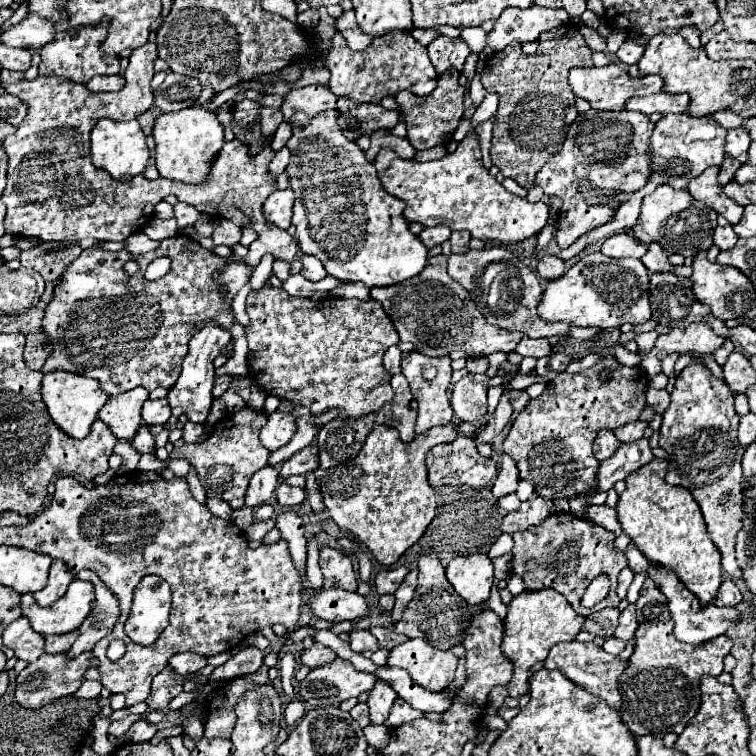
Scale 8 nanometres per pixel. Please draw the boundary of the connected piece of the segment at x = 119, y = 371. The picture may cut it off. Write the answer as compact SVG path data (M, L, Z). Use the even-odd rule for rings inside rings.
M186 234L164 240L158 250L138 256L126 250L84 250L66 268L54 288L54 298L44 310L42 330L52 342L52 352L42 372L66 370L94 378L108 396L118 396L136 386L148 392L158 386L172 388L194 332L208 322L226 330L232 328L232 300L246 280L246 264L226 262ZM162 256L172 262L168 274L154 282L144 280L148 264ZM128 260L138 262L138 272L134 276L128 276L124 270ZM216 270L222 270L218 278L212 276ZM222 286L226 288L226 296L220 294Z

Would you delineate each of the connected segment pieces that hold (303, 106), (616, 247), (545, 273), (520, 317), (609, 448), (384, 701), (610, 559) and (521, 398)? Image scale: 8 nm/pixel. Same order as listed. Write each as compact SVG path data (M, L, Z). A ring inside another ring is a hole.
M312 84L300 90L292 90L282 104L282 112L284 112L284 120L290 120L292 114L296 112L306 112L306 114L316 114L322 110L330 110L336 108L336 96L322 84Z
M626 232L610 236L610 238L602 244L602 248L600 248L602 254L612 256L612 258L622 258L622 256L642 258L642 256L646 254L646 250L648 250L646 244L642 244L640 240L636 240L634 236L626 234Z
M544 256L544 258L540 258L540 262L536 266L536 272L538 272L540 278L550 282L550 280L560 278L564 274L564 268L566 268L564 260L560 260L556 256Z
M486 248L486 250L470 250L466 254L450 254L448 274L470 292L470 296L474 298L478 308L484 312L490 324L506 328L506 330L518 330L530 338L550 338L550 336L570 338L570 328L566 324L546 322L538 316L536 308L538 308L538 300L542 298L540 278L510 250ZM492 282L494 282L494 296L490 296ZM496 306L504 308L504 312L492 312Z
M600 432L594 442L594 456L598 460L608 460L610 456L614 456L618 446L620 446L620 442L612 432Z
M376 682L374 688L368 694L368 708L370 708L370 718L372 724L382 724L394 704L394 700L398 698L398 694L386 684L386 682Z
M552 514L552 516L548 516L548 520L544 520L544 522L542 522L542 524L538 524L538 526L534 526L534 528L528 528L528 530L524 530L524 532L514 532L514 534L512 534L512 538L514 538L514 548L512 548L512 564L514 564L514 574L516 574L516 576L522 576L522 578L524 578L524 580L526 580L526 588L528 588L528 590L538 590L538 588L540 588L540 590L542 590L542 588L554 588L554 590L558 590L558 592L560 592L560 594L564 594L564 596L566 596L566 600L568 600L568 602L570 602L570 604L572 604L572 606L574 606L574 610L576 610L576 612L578 612L578 614L582 614L582 616L590 616L590 614L592 614L592 612L594 612L594 608L596 608L596 610L600 610L600 608L606 608L606 606L612 606L612 608L616 608L616 606L618 606L618 604L620 604L620 598L618 598L618 596L616 596L616 580L618 580L618 574L620 574L620 572L622 572L622 570L624 570L624 568L626 568L626 566L628 566L628 558L626 558L626 556L624 556L624 554L622 554L622 552L616 552L616 548L614 548L614 538L616 538L616 536L614 536L614 534L612 534L612 532L608 532L608 530L606 530L606 528L602 528L602 526L598 526L598 524L594 524L594 522L592 522L592 520L588 520L588 518L578 518L578 516L574 516L574 514ZM532 560L534 560L534 562L536 562L536 570L530 570L530 568L528 568L528 562L532 562ZM600 574L606 574L606 576L608 576L608 578L610 578L610 594L608 594L608 596L606 596L606 600L604 600L604 602L600 602L600 604L596 604L596 606L594 606L594 608L584 608L584 606L582 606L582 604L580 604L580 600L582 600L582 596L584 596L584 590L586 590L586 588L588 588L588 586L590 586L590 582L592 582L592 580L594 580L594 578L596 578L596 576L600 576Z
M504 372L504 376L502 376L502 390L504 390L504 394L508 394L510 396L510 404L512 404L512 408L516 410L516 412L520 412L526 404L528 404L528 394L524 392L524 390L514 390L512 386L510 386L510 380L514 378L514 374L510 374L510 372Z

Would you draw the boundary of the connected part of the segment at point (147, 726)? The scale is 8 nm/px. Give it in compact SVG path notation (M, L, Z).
M140 720L136 722L124 736L124 740L130 740L130 742L148 742L154 738L154 734L158 732L158 728L146 720Z

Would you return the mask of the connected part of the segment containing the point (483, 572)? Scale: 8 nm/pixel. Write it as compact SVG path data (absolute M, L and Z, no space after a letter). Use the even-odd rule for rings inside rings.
M486 554L458 556L446 566L446 576L466 604L474 606L488 600L494 582L494 566Z

